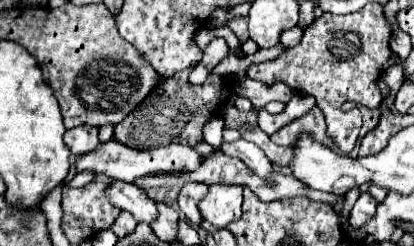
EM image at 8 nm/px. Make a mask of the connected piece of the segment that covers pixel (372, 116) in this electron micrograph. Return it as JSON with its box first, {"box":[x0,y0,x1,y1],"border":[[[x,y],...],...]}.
{"box":[357,105,381,135],"border":[[[357,105],[357,107],[359,107],[361,113],[363,113],[363,135],[365,135],[369,129],[373,131],[373,127],[377,127],[379,117],[381,117],[381,109],[379,109],[379,107],[371,109],[371,107],[365,107],[365,105]]]}

